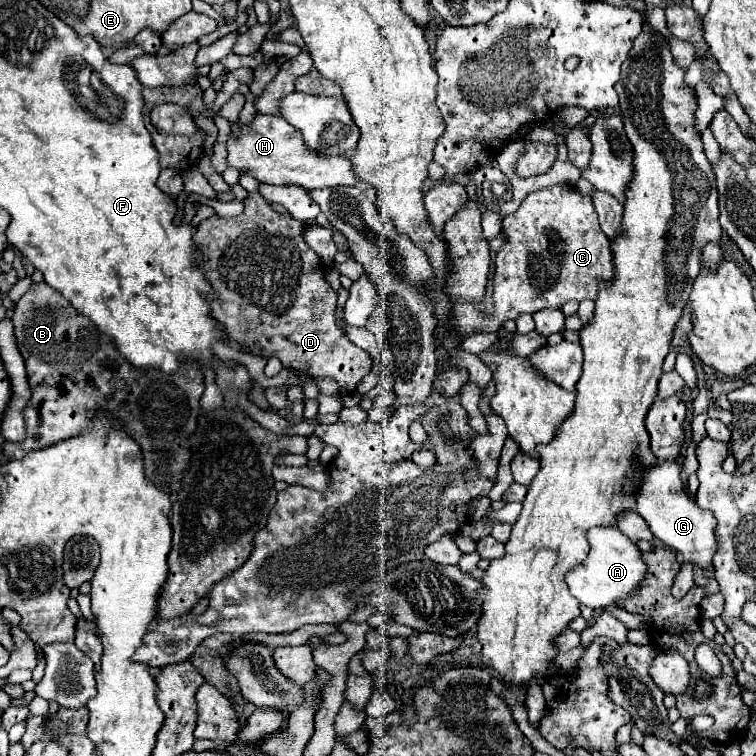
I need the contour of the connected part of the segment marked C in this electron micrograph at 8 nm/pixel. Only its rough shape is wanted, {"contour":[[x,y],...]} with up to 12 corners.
{"contour":[[570,183],[502,219],[494,309],[460,339],[612,279],[610,239]]}

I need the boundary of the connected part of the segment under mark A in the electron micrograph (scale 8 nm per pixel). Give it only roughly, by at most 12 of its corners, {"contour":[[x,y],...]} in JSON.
{"contour":[[616,527],[586,533],[588,557],[566,573],[590,609],[628,597],[646,575]]}

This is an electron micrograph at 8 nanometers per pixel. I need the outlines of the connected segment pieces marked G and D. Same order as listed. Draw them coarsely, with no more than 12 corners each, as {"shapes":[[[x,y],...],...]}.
{"shapes":[[[656,461],[636,511],[656,539],[710,567],[716,517],[684,495],[678,461]],[[248,193],[194,243],[230,345],[354,393],[306,225]]]}

